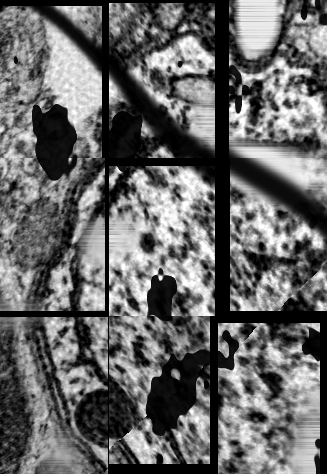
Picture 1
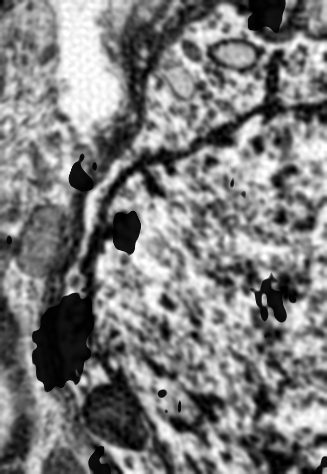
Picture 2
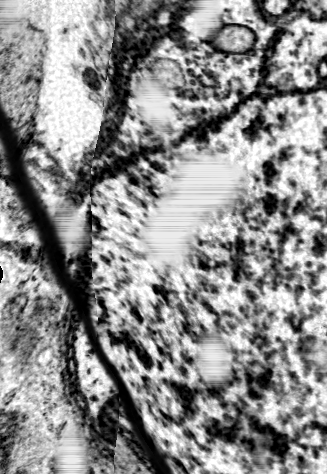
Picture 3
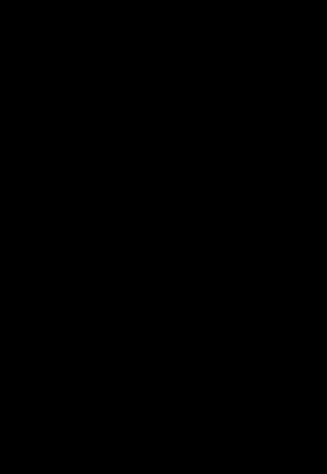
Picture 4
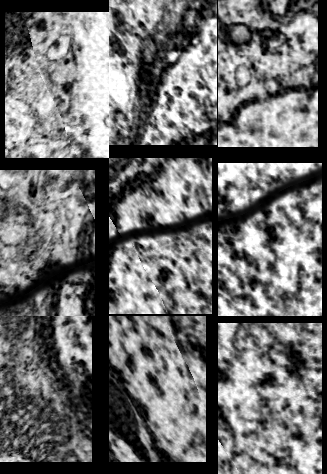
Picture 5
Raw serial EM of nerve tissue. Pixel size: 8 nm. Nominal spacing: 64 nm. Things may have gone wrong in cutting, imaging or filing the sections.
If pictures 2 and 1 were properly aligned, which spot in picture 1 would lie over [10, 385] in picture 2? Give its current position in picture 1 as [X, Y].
[3, 390]

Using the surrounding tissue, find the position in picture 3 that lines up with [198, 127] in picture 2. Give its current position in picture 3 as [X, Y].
[186, 116]

